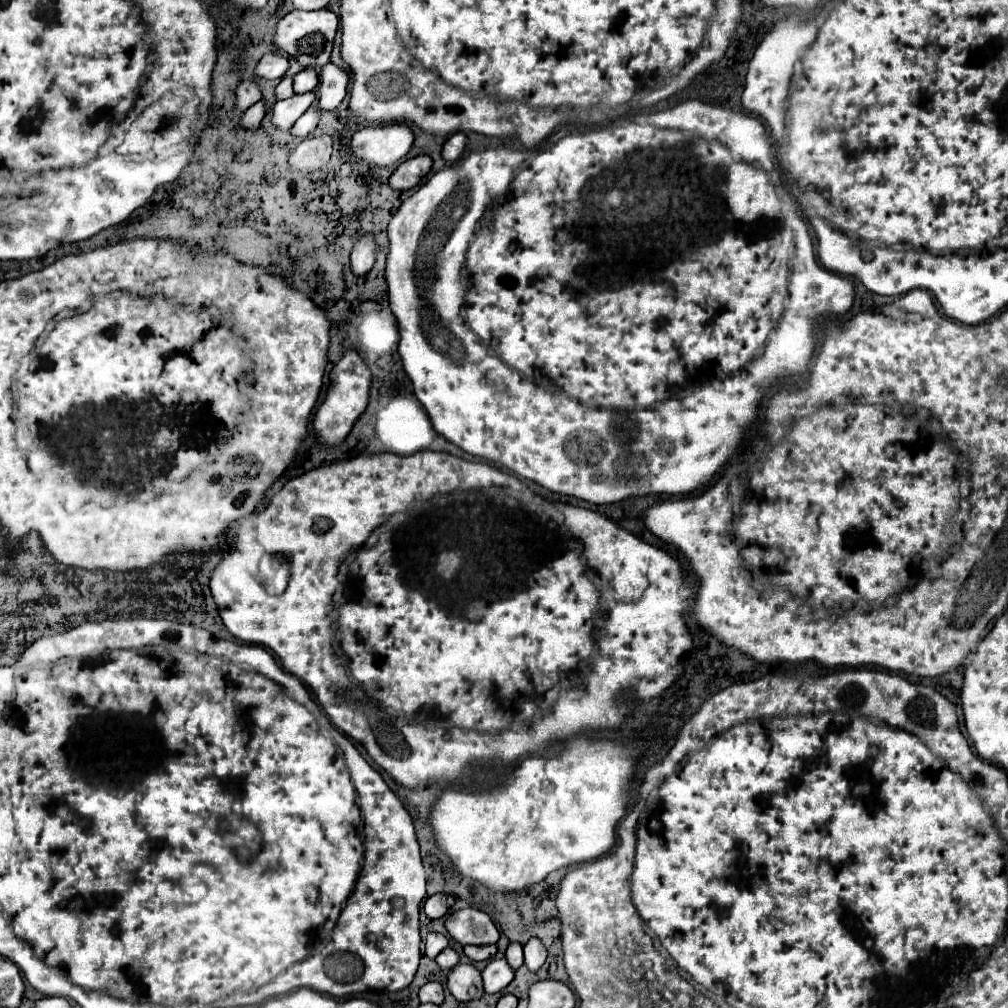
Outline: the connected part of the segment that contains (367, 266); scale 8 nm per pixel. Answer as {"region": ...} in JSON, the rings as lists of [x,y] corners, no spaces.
{"region":[[[370,236],[358,240],[358,244],[354,246],[352,256],[350,256],[352,258],[352,274],[354,276],[362,278],[372,270],[374,252],[376,252],[376,246],[374,246],[374,240]]]}

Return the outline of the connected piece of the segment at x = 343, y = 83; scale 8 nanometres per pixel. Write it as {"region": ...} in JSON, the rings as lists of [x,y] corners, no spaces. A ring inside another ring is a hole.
{"region":[[[328,62],[320,70],[320,84],[318,84],[318,108],[320,110],[334,110],[346,96],[348,74],[342,72],[338,66]]]}

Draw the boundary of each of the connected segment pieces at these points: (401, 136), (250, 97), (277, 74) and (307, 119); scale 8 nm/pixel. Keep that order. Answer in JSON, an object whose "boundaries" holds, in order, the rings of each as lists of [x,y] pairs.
{"boundaries":[[[[404,122],[378,124],[354,132],[348,148],[358,160],[386,168],[400,162],[410,152],[412,142],[414,134]]],[[[240,82],[238,88],[236,88],[236,110],[240,112],[246,112],[252,104],[256,104],[258,100],[262,98],[260,94],[260,88],[254,84],[254,82]]],[[[266,54],[258,62],[254,74],[266,80],[280,80],[286,74],[288,66],[290,66],[290,60],[284,54]]],[[[318,108],[306,110],[306,114],[302,114],[302,118],[298,118],[298,122],[290,128],[292,136],[306,138],[306,136],[318,126],[318,118],[320,118],[320,110],[318,110]]]]}

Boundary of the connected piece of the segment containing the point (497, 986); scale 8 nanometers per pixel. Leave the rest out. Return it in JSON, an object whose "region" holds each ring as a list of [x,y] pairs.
{"region":[[[504,958],[490,960],[482,972],[482,978],[484,978],[486,994],[496,994],[496,992],[502,992],[514,980],[514,970],[508,966]]]}

